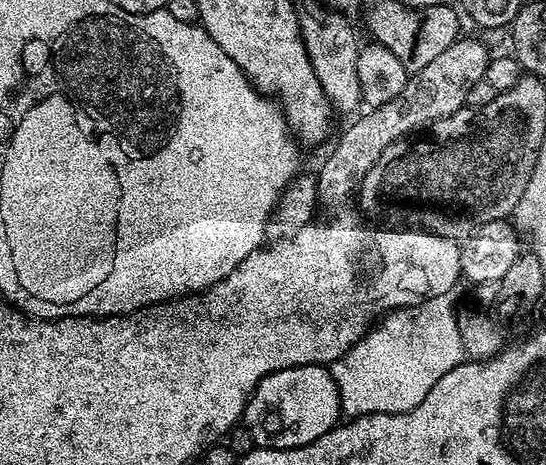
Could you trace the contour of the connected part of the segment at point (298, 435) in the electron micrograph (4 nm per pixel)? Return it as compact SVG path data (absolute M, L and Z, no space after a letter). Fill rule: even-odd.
M300 365L264 377L249 397L243 418L244 428L251 431L254 446L263 449L303 447L331 431L342 416L341 400L332 372L324 365Z

